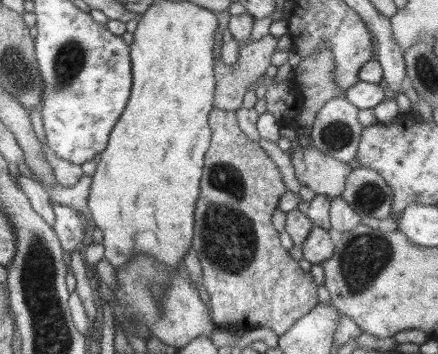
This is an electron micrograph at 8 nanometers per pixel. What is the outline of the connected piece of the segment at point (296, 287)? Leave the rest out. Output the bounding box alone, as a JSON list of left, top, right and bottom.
[192,108,319,337]

